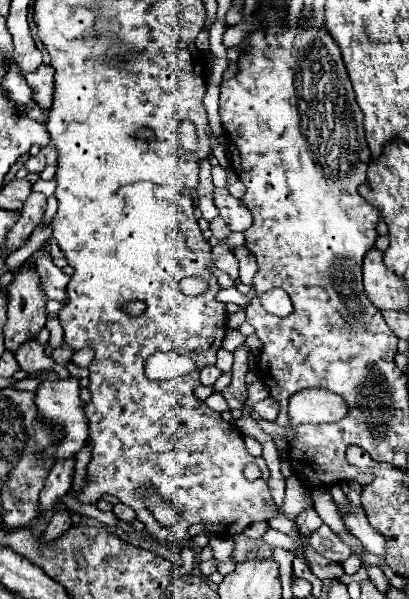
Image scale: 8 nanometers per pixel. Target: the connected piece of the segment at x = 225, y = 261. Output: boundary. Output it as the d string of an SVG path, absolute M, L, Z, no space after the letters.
M217 244L217 246L211 248L211 254L213 254L213 262L219 270L229 274L233 280L239 278L239 264L237 264L237 258L235 258L235 254L229 246Z

